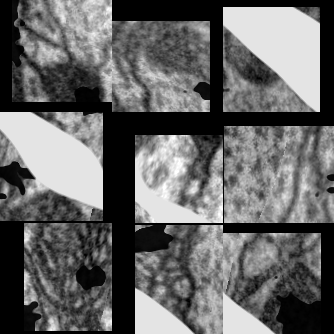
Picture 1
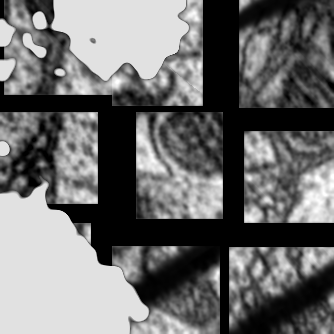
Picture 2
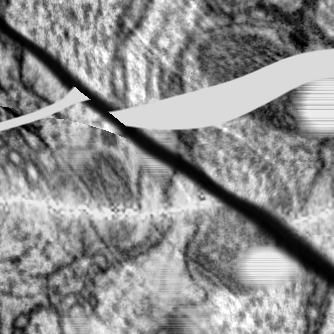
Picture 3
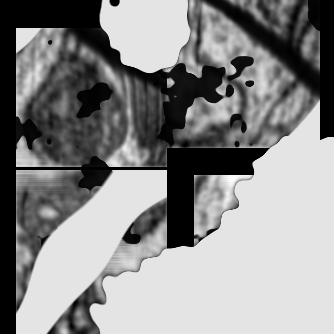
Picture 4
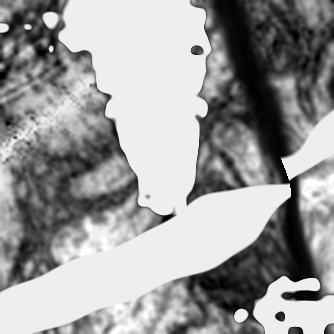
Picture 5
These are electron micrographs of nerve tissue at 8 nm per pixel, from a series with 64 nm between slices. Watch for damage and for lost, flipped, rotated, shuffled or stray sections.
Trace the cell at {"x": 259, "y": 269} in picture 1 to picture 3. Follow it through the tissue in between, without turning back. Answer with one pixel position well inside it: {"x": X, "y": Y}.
{"x": 152, "y": 190}

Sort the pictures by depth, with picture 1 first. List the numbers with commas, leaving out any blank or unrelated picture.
1, 2, 3, 4, 5

